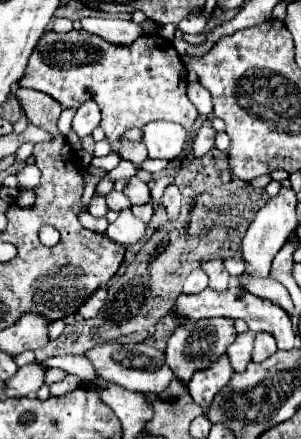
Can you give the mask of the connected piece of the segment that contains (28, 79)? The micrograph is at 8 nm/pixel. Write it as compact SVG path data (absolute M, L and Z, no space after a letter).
M72 29L68 33L48 31L34 47L18 85L50 95L64 109L76 109L78 95L84 97L80 101L92 99L98 103L102 111L100 127L112 141L112 149L138 169L148 158L147 148L128 141L119 142L124 131L144 127L150 121L172 121L192 129L198 117L198 111L186 97L188 75L184 63L172 43L160 35L140 35L132 45L116 45L84 29Z

